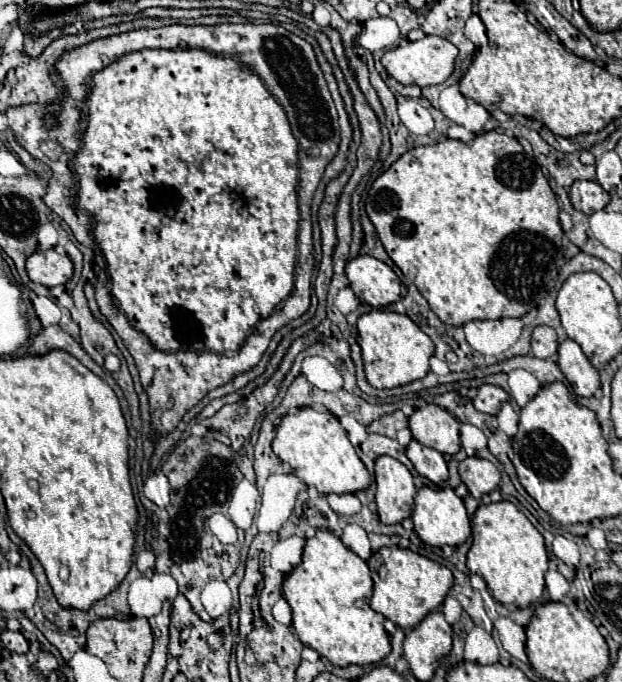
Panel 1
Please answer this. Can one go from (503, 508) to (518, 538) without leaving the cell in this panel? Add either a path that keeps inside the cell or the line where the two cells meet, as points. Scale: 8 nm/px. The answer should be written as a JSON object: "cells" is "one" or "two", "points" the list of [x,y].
{"cells":"one","points":[[499,526]]}

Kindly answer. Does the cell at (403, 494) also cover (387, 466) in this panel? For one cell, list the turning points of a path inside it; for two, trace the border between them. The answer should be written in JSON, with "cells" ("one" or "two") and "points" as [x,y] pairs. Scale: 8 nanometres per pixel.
{"cells":"one","points":[[401,494]]}

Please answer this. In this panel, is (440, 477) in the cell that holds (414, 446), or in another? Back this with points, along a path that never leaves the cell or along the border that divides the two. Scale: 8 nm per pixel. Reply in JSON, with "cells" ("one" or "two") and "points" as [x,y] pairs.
{"cells":"one","points":[[433,474]]}

